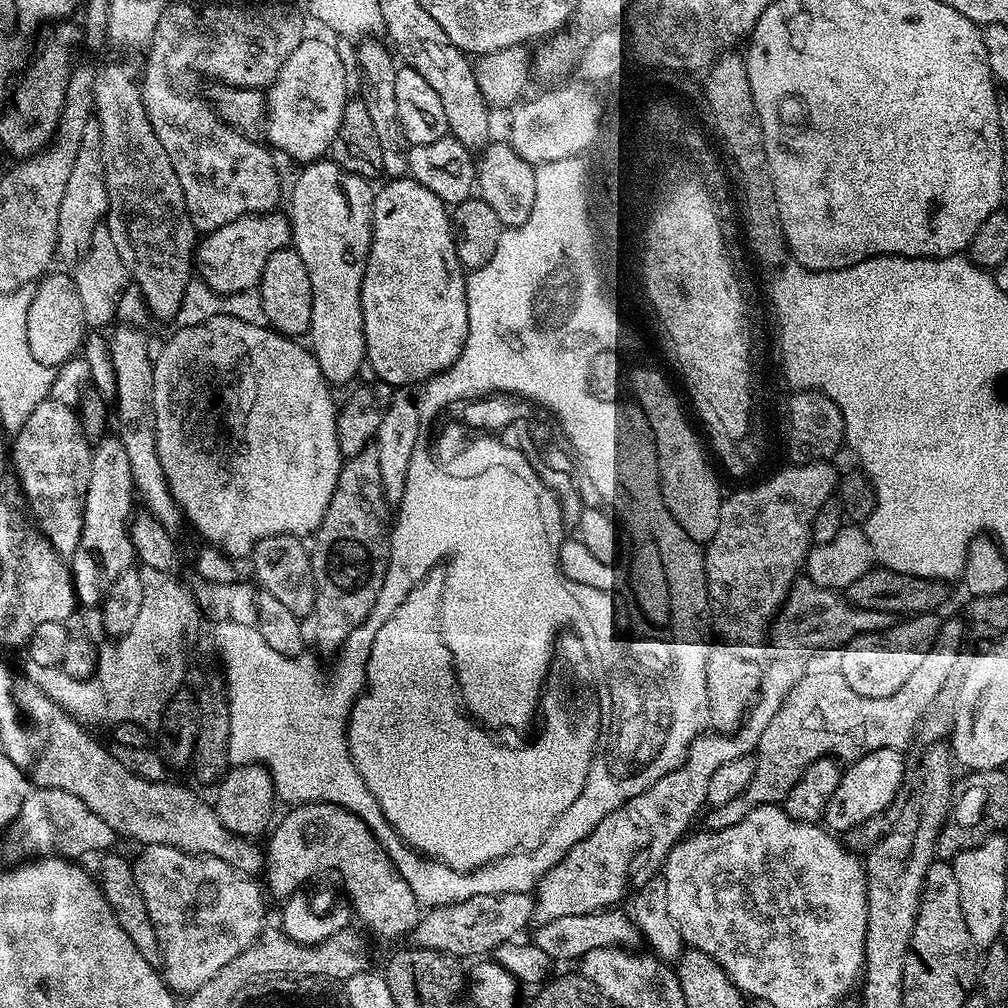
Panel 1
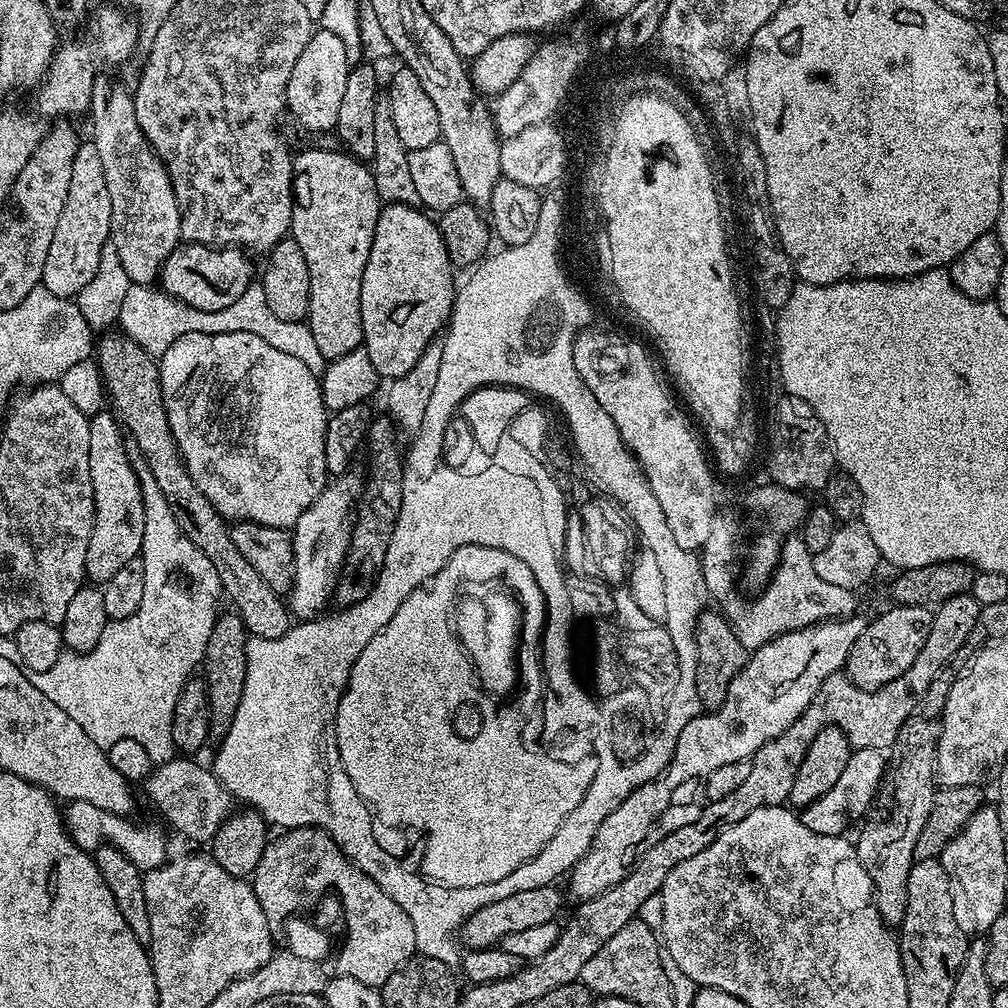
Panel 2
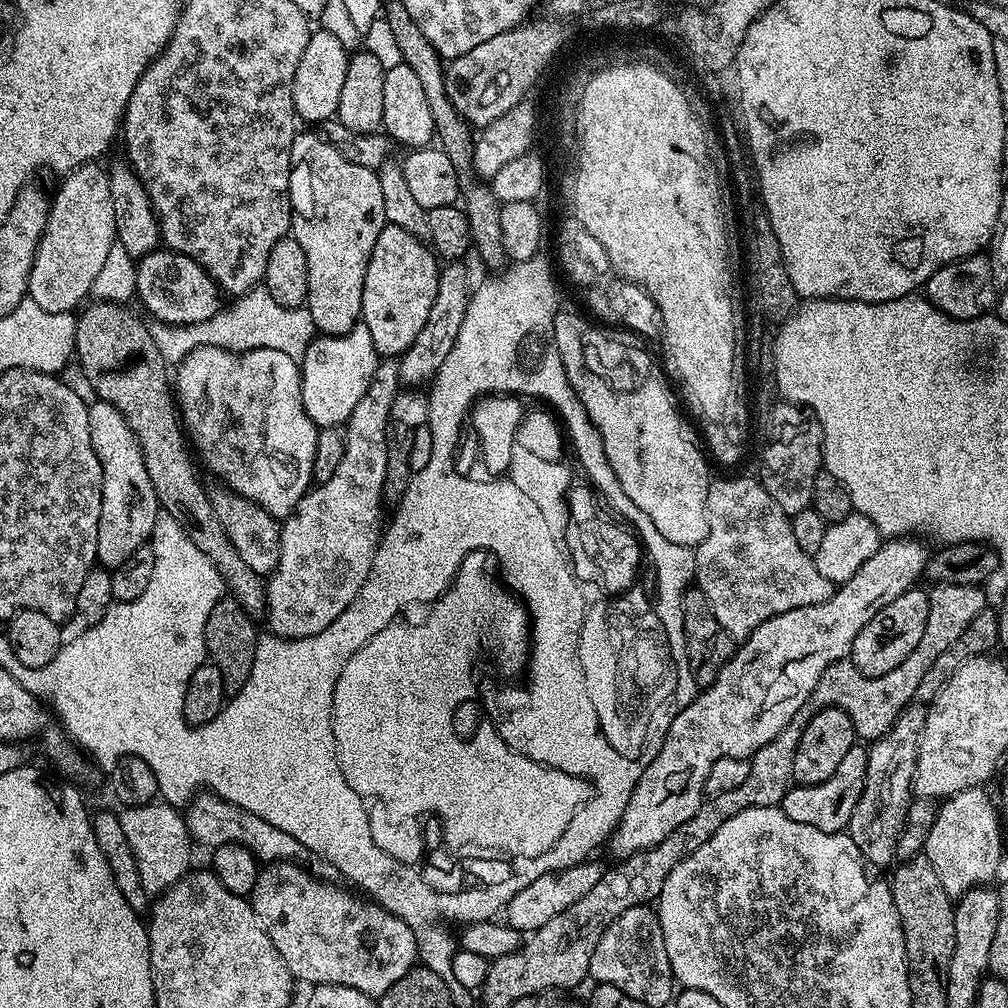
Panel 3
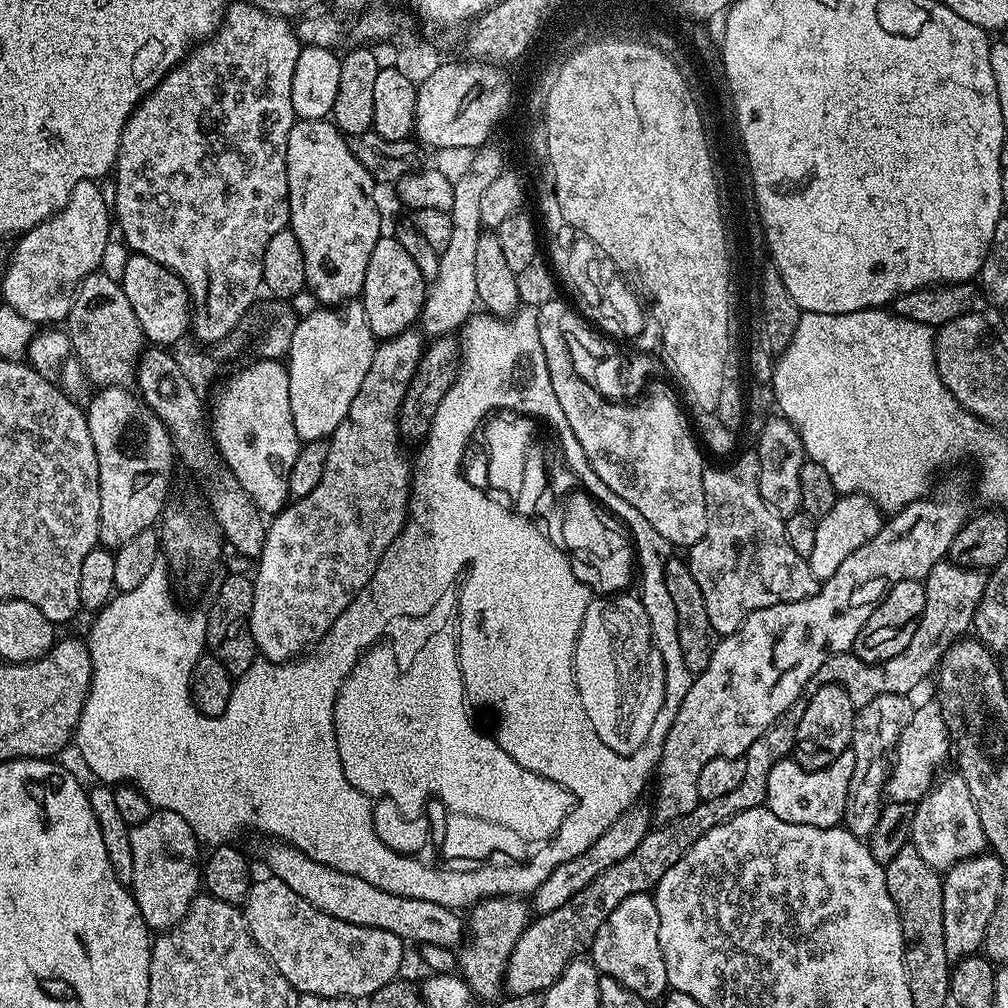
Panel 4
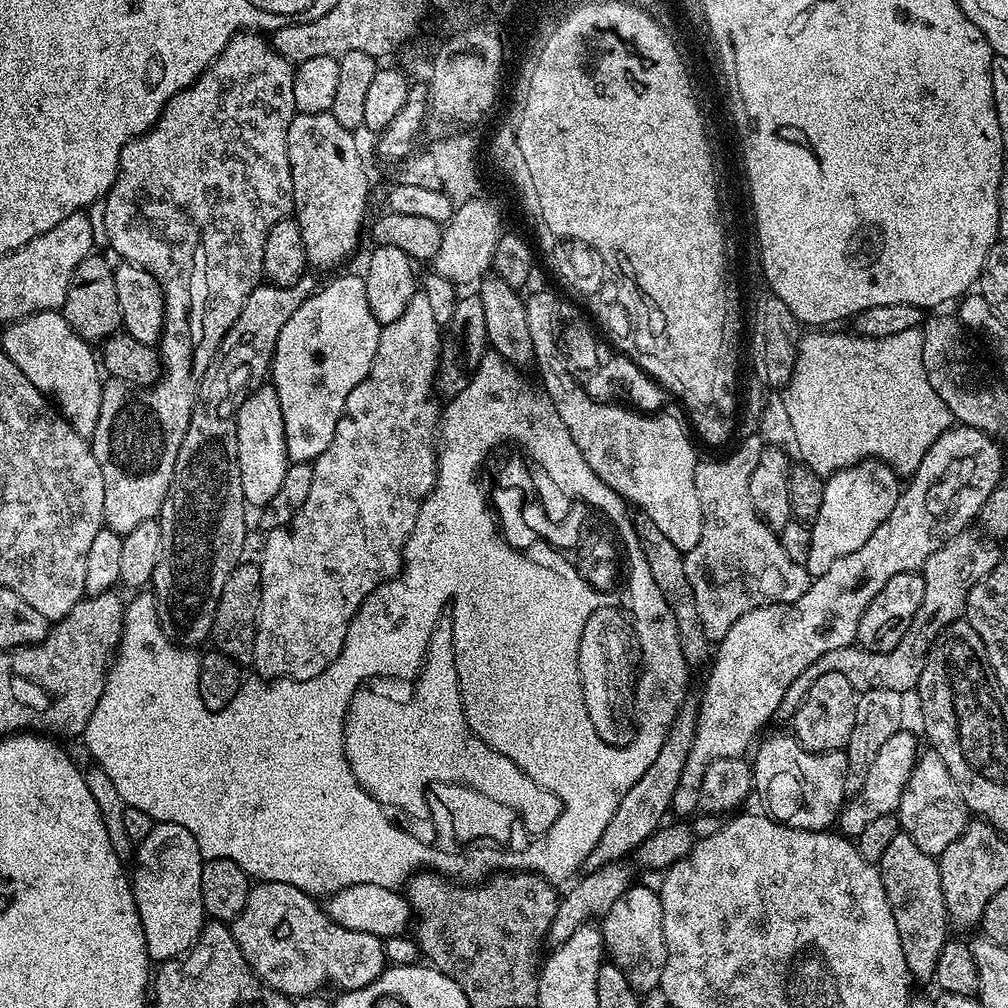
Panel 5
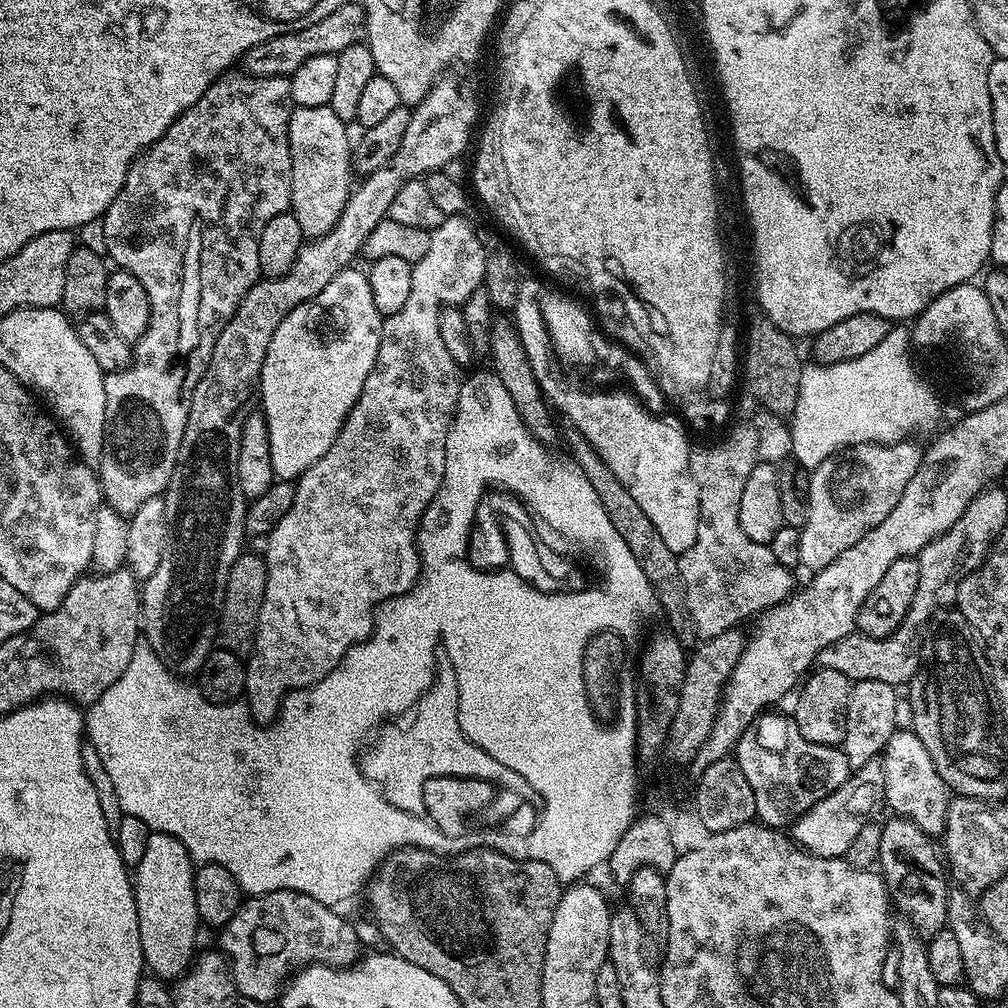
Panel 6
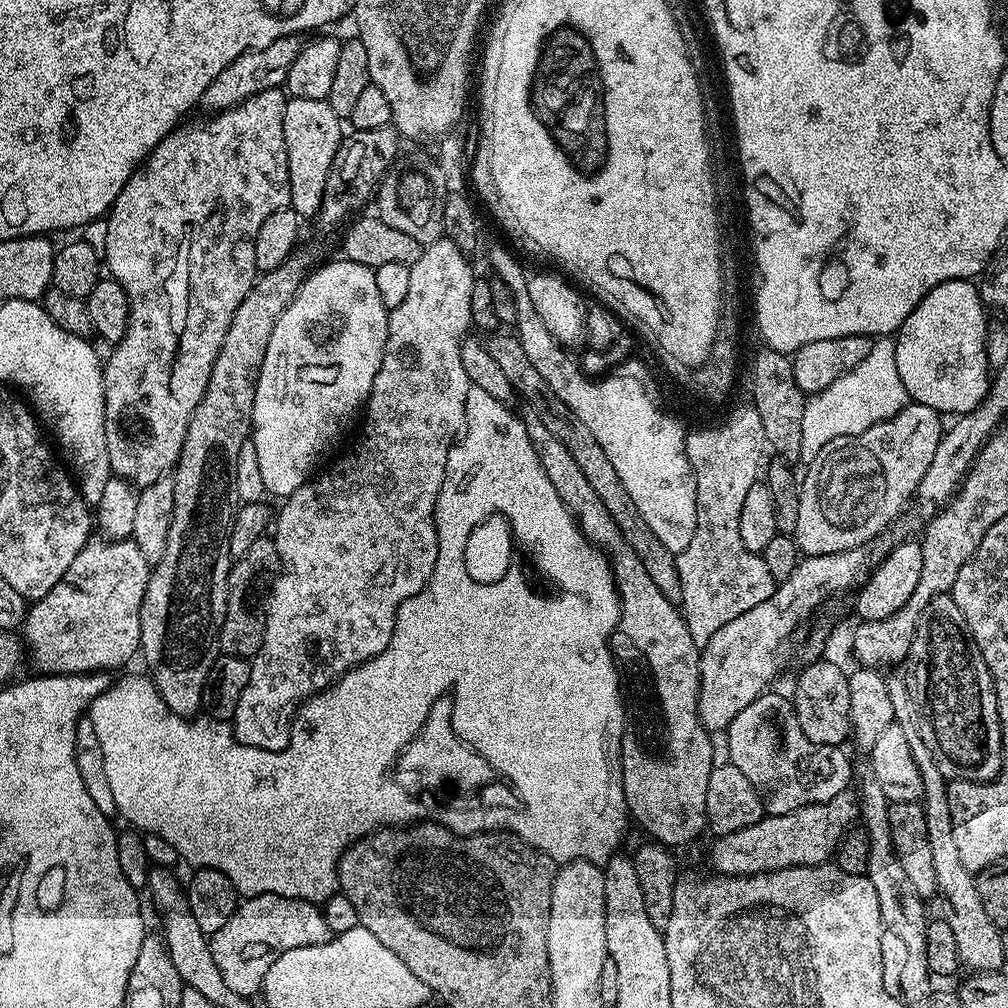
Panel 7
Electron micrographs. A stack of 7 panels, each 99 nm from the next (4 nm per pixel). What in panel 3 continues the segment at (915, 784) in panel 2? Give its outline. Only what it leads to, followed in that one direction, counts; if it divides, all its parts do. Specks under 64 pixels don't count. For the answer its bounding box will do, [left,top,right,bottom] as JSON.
[846,703,928,865]

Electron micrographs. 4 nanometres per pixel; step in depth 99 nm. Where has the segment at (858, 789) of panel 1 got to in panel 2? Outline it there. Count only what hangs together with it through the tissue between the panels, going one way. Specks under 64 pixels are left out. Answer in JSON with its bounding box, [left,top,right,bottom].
[799,748,885,836]

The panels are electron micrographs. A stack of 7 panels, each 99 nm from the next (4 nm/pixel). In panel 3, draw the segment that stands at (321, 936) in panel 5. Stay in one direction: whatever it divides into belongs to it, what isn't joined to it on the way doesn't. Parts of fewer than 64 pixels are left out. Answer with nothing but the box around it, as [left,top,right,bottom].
[250,862,417,998]

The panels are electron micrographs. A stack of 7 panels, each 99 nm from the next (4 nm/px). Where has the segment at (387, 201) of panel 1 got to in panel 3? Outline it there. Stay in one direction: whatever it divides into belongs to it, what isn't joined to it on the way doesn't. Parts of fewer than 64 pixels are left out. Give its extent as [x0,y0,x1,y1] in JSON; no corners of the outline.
[360,223,440,358]

